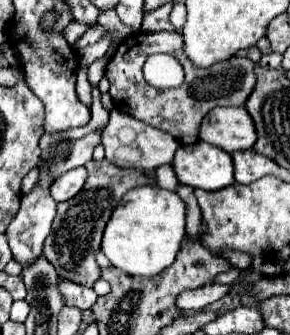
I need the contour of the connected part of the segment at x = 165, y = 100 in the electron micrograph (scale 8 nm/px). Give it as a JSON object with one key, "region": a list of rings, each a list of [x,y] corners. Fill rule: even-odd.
{"region":[[[137,32],[123,40],[113,54],[105,76],[111,82],[111,98],[119,112],[125,112],[141,122],[147,122],[159,130],[169,132],[179,144],[195,144],[199,140],[199,124],[203,116],[215,106],[243,106],[255,88],[255,64],[247,56],[231,56],[223,64],[211,68],[199,68],[187,60],[183,52],[183,36],[177,32]],[[165,52],[179,58],[185,70],[185,82],[179,88],[157,90],[143,80],[143,64],[147,56]]]}

